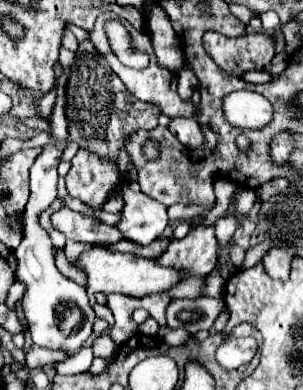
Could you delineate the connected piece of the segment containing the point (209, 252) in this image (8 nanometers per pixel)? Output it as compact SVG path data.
M193 227L185 239L173 239L171 245L157 257L159 265L179 269L181 277L209 275L217 263L213 227Z

